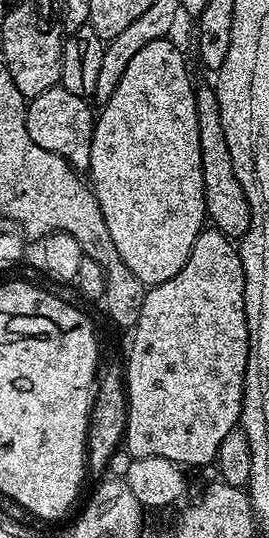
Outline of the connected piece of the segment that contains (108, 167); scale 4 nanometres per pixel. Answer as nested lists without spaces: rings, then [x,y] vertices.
[[[171,39],[155,40],[154,42],[146,42],[146,46],[142,46],[142,50],[138,50],[138,54],[134,54],[130,66],[126,66],[126,74],[122,74],[122,82],[118,82],[118,90],[114,90],[114,94],[110,94],[110,98],[99,109],[98,115],[95,117],[92,126],[92,145],[90,146],[90,162],[88,163],[86,172],[90,177],[90,187],[96,195],[98,206],[102,210],[102,218],[106,218],[106,227],[110,230],[110,239],[114,241],[114,246],[118,250],[118,254],[122,258],[122,262],[126,262],[126,266],[134,273],[134,278],[141,280],[145,286],[161,284],[162,282],[170,282],[170,278],[174,278],[174,274],[178,274],[178,270],[182,270],[182,266],[186,266],[186,258],[190,258],[190,250],[194,246],[194,242],[198,238],[198,234],[204,231],[206,227],[206,213],[204,211],[204,183],[202,182],[202,150],[198,142],[198,110],[196,109],[196,88],[192,84],[192,76],[188,73],[188,64],[184,61],[184,56],[180,53],[180,48],[176,44],[171,44]]]

